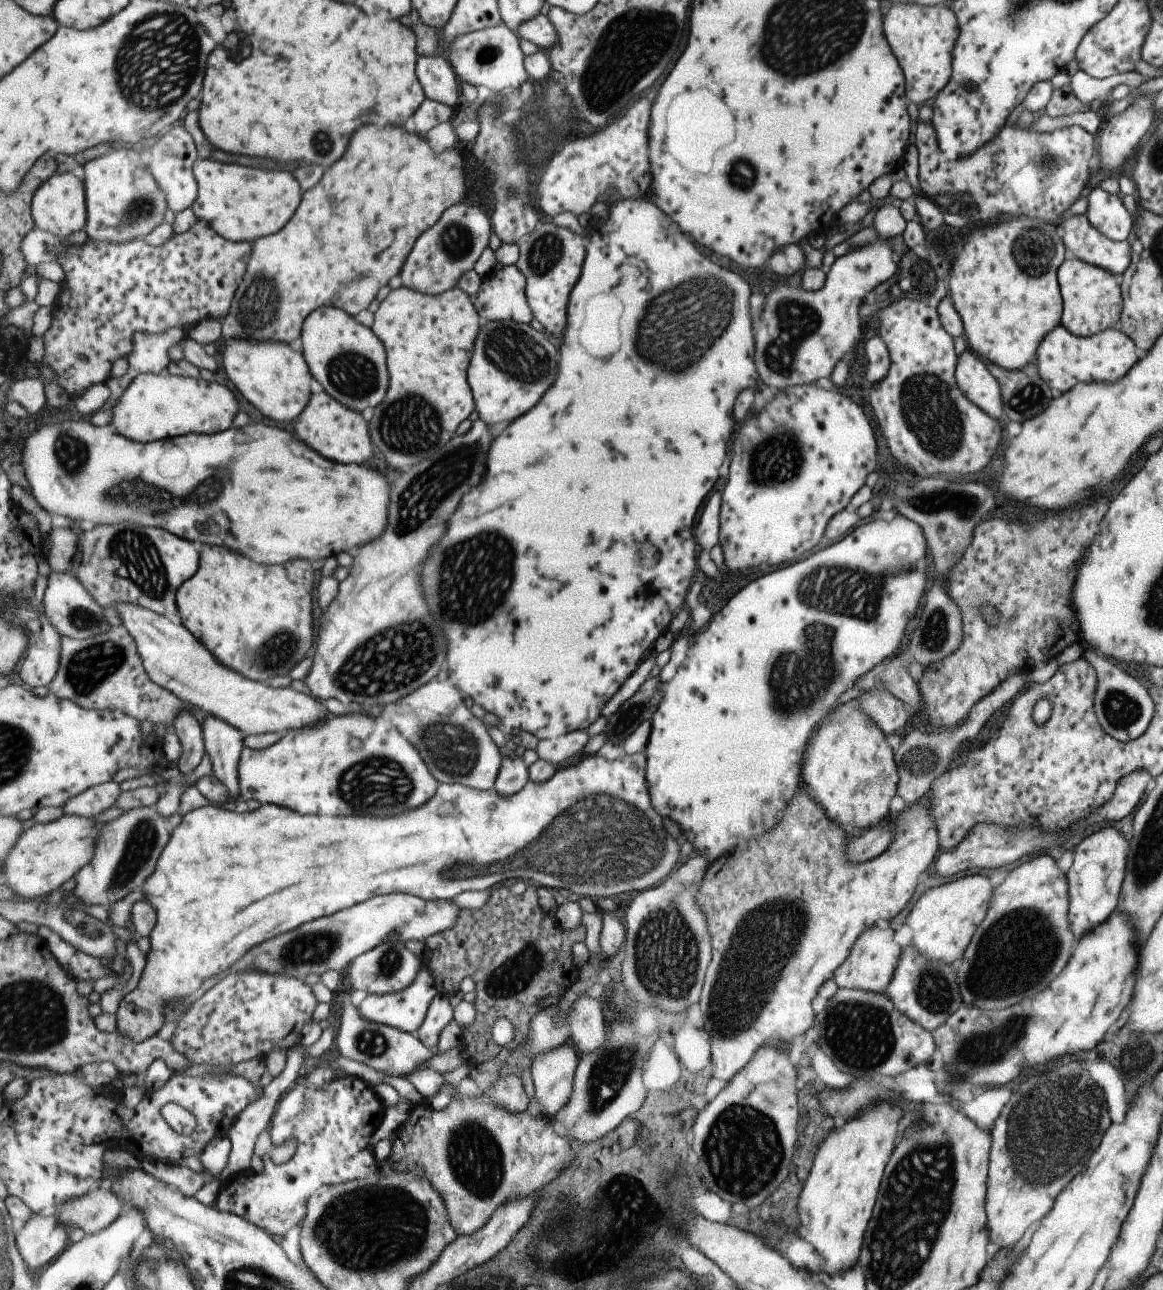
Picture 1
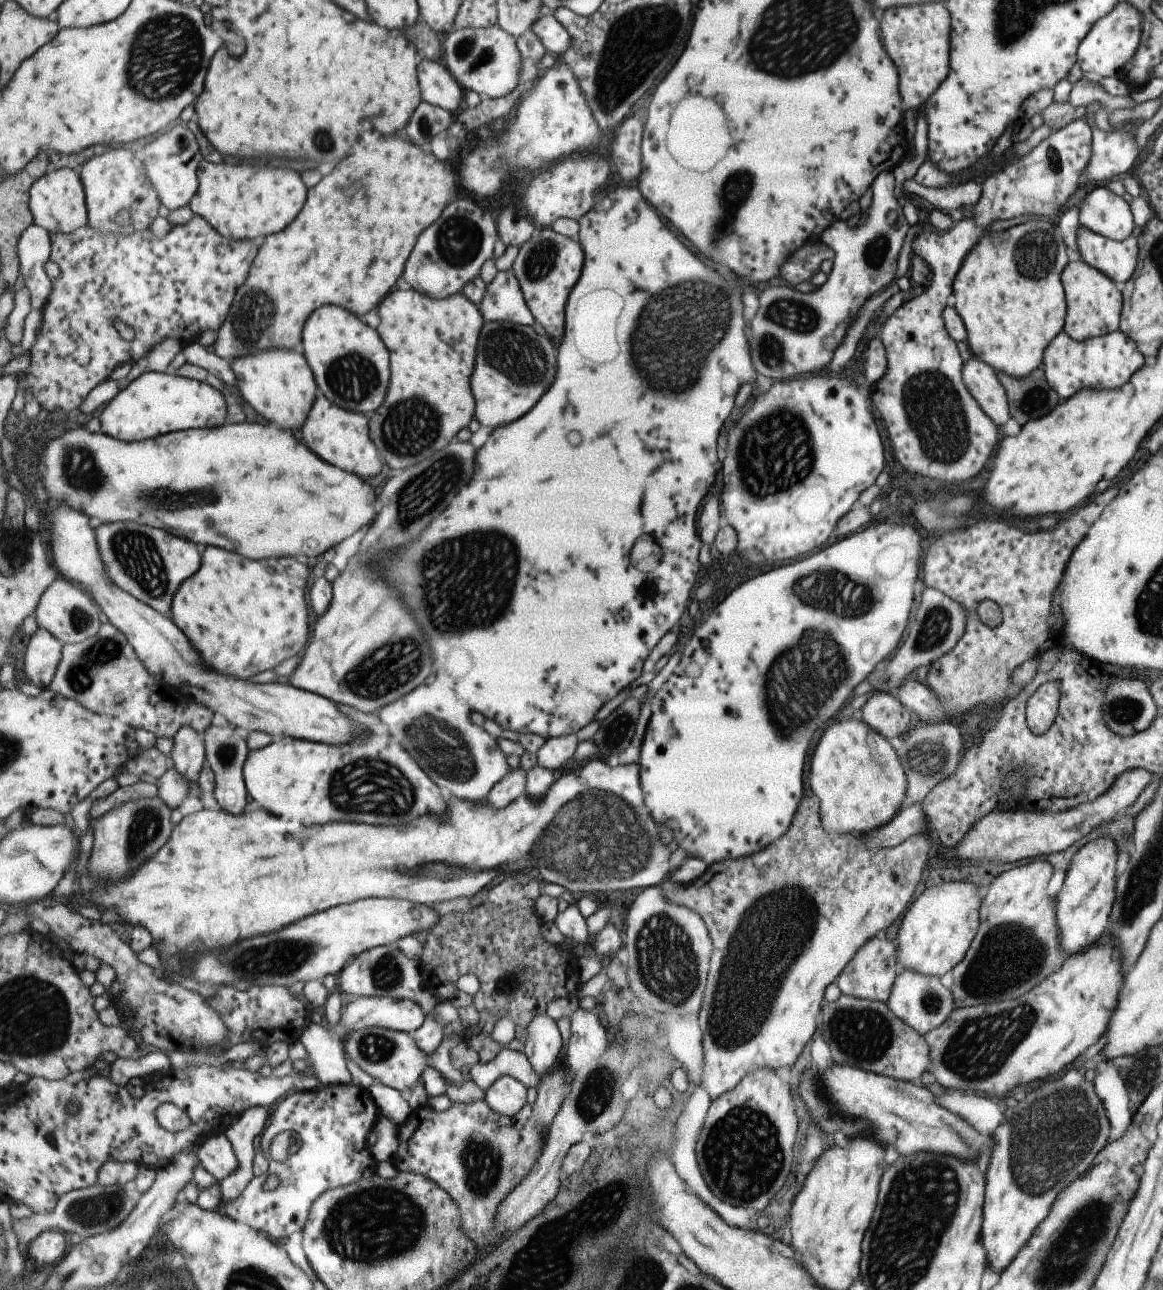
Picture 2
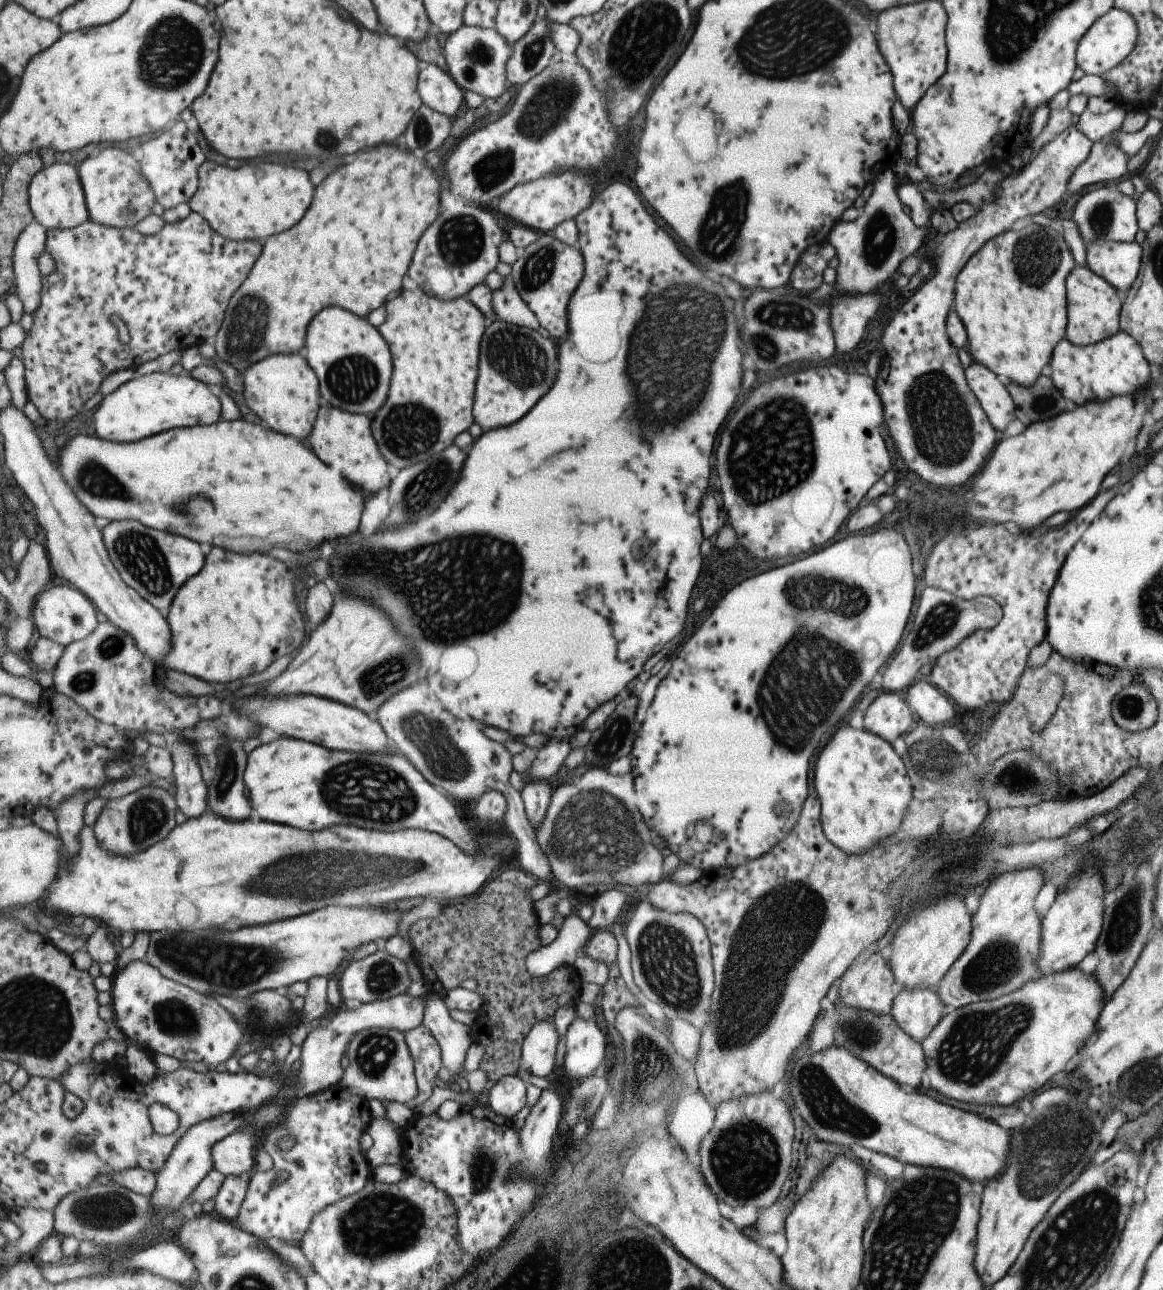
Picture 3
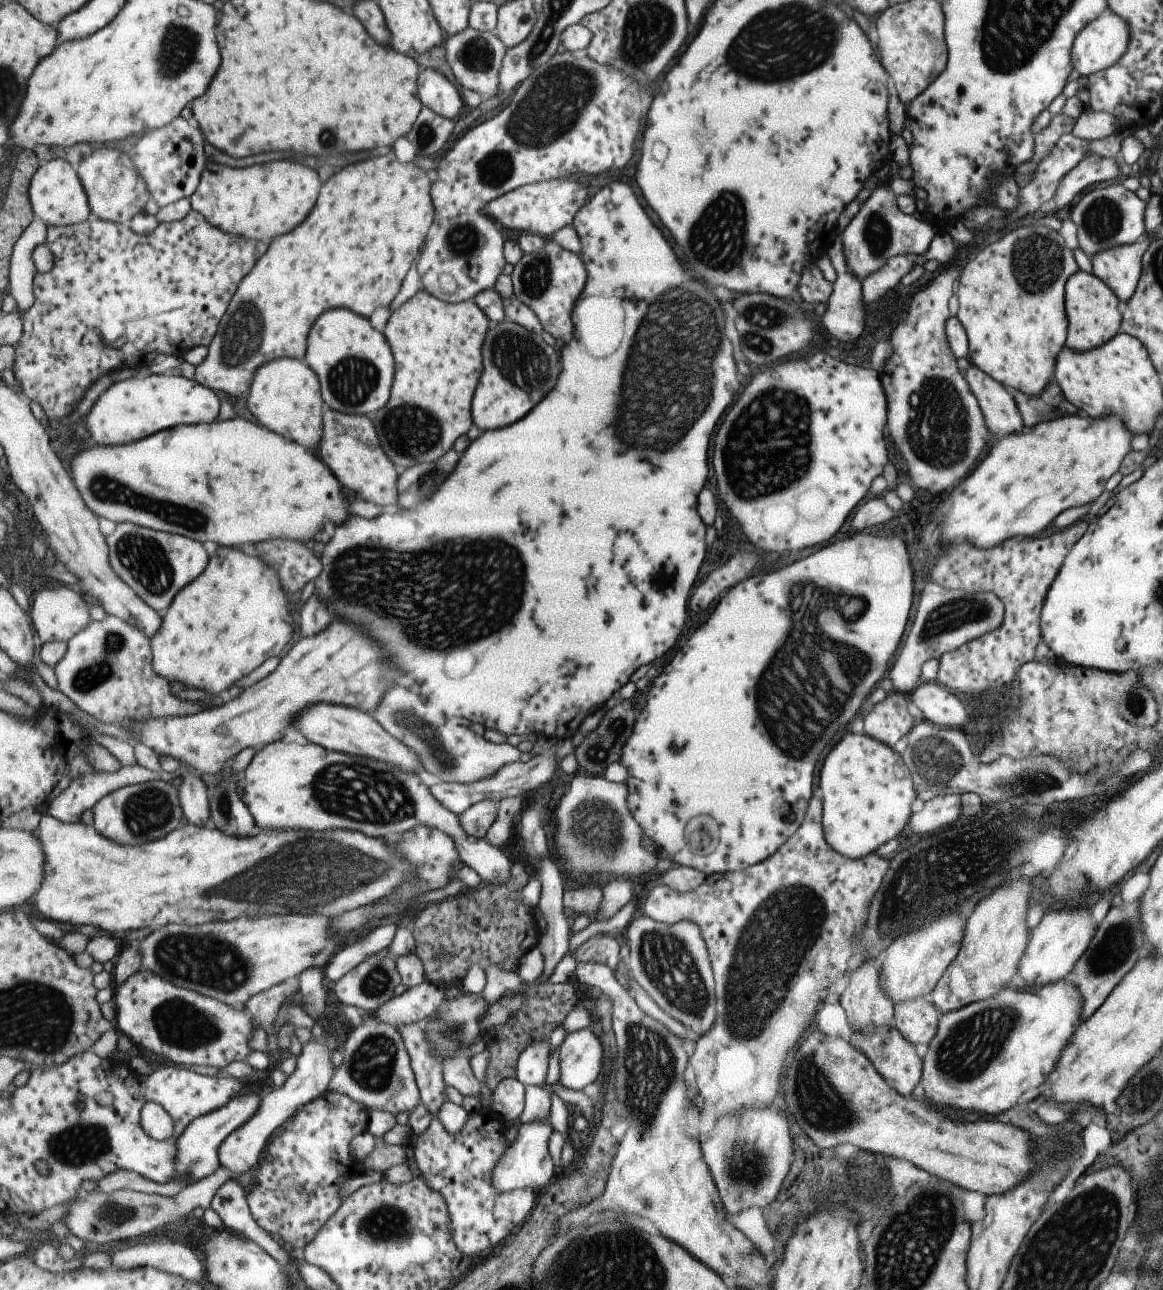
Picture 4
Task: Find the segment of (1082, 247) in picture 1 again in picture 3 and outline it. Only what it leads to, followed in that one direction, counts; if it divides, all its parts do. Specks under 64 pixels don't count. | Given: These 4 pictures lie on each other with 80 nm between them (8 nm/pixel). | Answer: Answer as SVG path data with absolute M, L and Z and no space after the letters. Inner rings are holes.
M1139 239L1125 243L1109 242L1109 240L1107 242L1089 242L1085 245L1086 268L1099 278L1103 278L1122 297L1136 280L1142 250Z

